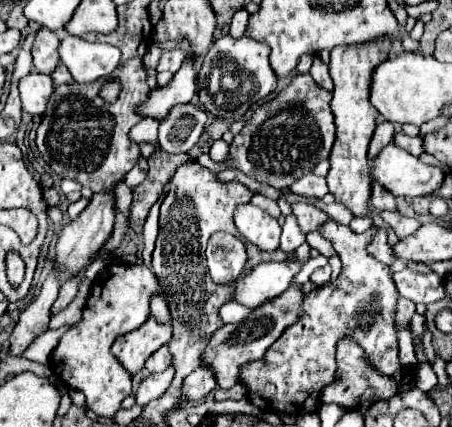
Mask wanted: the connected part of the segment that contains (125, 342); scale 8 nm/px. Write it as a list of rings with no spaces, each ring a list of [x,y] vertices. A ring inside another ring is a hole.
[[[150,317],[140,329],[126,333],[118,337],[112,345],[114,357],[124,365],[124,369],[134,377],[144,369],[146,359],[164,347],[172,337],[172,327],[170,325],[160,325],[156,323],[154,317]]]

